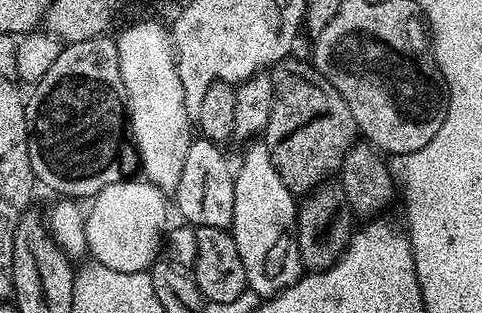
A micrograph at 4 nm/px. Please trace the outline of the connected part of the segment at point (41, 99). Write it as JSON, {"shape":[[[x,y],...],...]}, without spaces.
{"shape":[[[109,36],[59,48],[46,74],[33,82],[31,89],[28,101],[31,106],[38,105],[38,113],[31,112],[28,117],[28,159],[35,178],[58,193],[54,195],[92,199],[104,187],[139,172],[138,148],[128,136],[118,46]]]}

